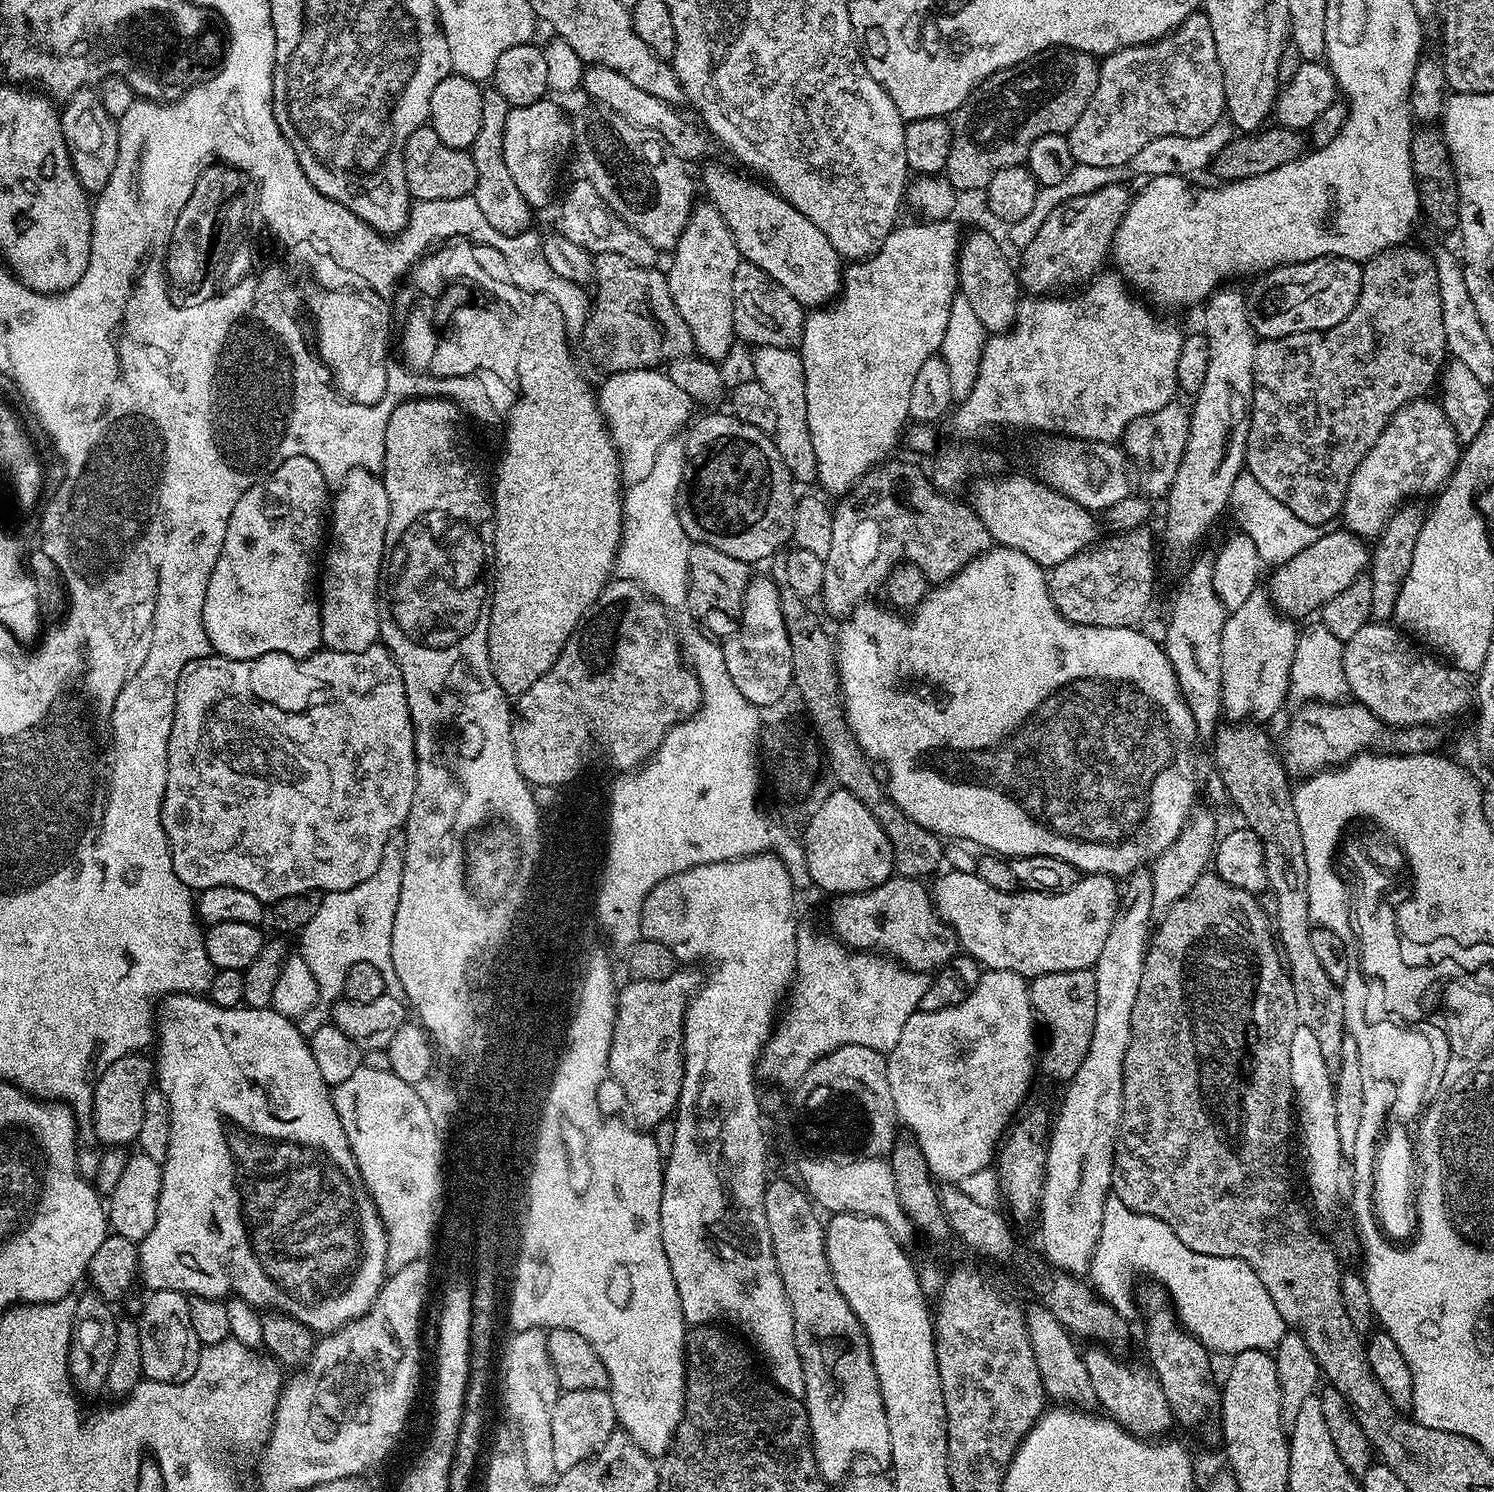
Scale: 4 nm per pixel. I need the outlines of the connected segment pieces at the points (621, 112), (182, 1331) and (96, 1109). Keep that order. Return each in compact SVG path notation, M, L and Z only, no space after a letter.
M601 64L589 67L584 73L582 92L593 96L597 105L614 110L619 116L626 118L626 122L642 130L654 130L659 136L666 138L669 149L682 161L700 160L708 152L710 136L703 127L695 128L680 113L679 107L662 102L662 98L654 98L654 94L646 94L646 90L638 90L638 86L634 86L634 82L626 78L626 74L618 74L618 70L610 70Z
M152 1292L149 1300L145 1302L144 1309L138 1315L140 1337L142 1338L142 1370L144 1379L167 1384L181 1384L194 1374L198 1366L200 1349L199 1338L194 1334L194 1326L190 1326L190 1310L188 1309L188 1296L182 1292Z
M133 1054L113 1060L105 1072L100 1073L92 1090L92 1128L104 1146L128 1146L139 1141L146 1094L154 1084L154 1064L147 1055Z

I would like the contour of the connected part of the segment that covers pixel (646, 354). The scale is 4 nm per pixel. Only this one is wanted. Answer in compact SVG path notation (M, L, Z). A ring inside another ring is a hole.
M595 253L594 256L594 289L596 300L591 301L588 321L584 327L582 343L592 360L609 373L638 370L639 368L655 368L667 366L673 360L681 360L683 356L693 355L690 326L682 322L682 314L678 314L678 306L674 306L674 298L668 289L668 278L659 267L639 268L630 263L622 254Z

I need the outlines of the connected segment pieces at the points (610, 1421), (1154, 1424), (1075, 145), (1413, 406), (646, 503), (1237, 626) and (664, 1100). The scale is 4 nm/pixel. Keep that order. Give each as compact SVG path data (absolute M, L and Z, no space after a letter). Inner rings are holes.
M561 1391L554 1402L554 1414L550 1418L550 1431L554 1437L554 1466L557 1473L570 1470L587 1460L617 1428L614 1402L607 1391Z
M1088 1346L1082 1352L1097 1405L1133 1436L1160 1438L1171 1433L1168 1431L1174 1428L1174 1417L1155 1372L1143 1363L1131 1364L1128 1360L1119 1360L1112 1352L1115 1351L1104 1346Z
M1197 10L1189 14L1182 23L1173 30L1167 32L1160 40L1154 40L1150 44L1131 44L1128 48L1119 48L1117 52L1111 52L1109 56L1100 60L1100 73L1098 74L1098 86L1094 86L1094 95L1091 96L1090 102L1086 102L1086 110L1082 110L1082 114L1078 118L1078 122L1074 122L1074 126L1067 132L1068 145L1070 146L1070 154L1076 164L1085 164L1086 166L1102 166L1103 168L1119 168L1127 165L1130 158L1134 158L1134 154L1138 154L1138 150L1142 150L1142 146L1146 146L1146 142L1150 142L1154 138L1162 138L1163 136L1201 136L1206 134L1206 130L1210 130L1210 126L1214 126L1225 115L1224 107L1224 84L1220 80L1220 67L1218 66L1218 46L1214 46L1214 30L1210 30L1210 22L1206 18L1203 10Z
M1432 398L1411 400L1409 404L1402 406L1394 413L1394 415L1392 415L1390 422L1382 430L1382 434L1378 434L1378 442L1374 442L1374 446L1370 446L1370 450L1366 454L1366 458L1362 458L1362 462L1358 462L1358 466L1354 470L1354 474L1348 483L1348 489L1346 490L1346 496L1344 498L1344 507L1342 509L1342 521L1344 520L1343 527L1347 529L1347 531L1355 534L1355 536L1359 536L1361 538L1375 538L1379 536L1386 521L1394 515L1396 509L1399 508L1401 504L1411 501L1413 498L1420 498L1416 496L1430 495L1429 497L1431 497L1433 494L1439 493L1440 489L1448 483L1448 477L1451 476L1453 470L1456 468L1456 464L1460 461L1461 451L1462 441L1456 436L1454 426L1447 420L1447 416L1443 412L1442 404L1437 402L1435 399L1432 401Z
M667 440L662 450L658 450L658 458L654 458L654 467L646 473L646 478L627 485L622 496L624 521L614 569L619 579L632 580L669 610L688 604L688 563L692 544L686 530L682 530L682 522L678 522L676 509L685 462L684 440Z
M1257 590L1233 612L1228 612L1222 630L1222 654L1220 655L1220 706L1223 715L1232 722L1265 722L1289 699L1288 679L1294 662L1294 650L1298 628L1289 617L1277 612L1267 591Z
M681 967L670 974L670 978L662 978L658 982L629 979L628 985L625 988L623 985L616 997L616 1021L612 1024L608 1071L611 1079L616 1079L617 1086L624 1091L624 1100L632 1111L631 1119L635 1127L641 1130L655 1129L656 1125L669 1119L675 1113L678 1094L682 1094L684 1015L688 1001L702 983L701 973L691 972L688 968L691 967Z

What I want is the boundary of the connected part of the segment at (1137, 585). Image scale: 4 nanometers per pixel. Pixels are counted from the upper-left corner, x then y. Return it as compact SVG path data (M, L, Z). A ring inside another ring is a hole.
M1151 527L1131 528L1128 532L1109 535L1109 540L1101 539L1099 543L1091 548L1085 548L1074 558L1066 558L1058 566L1054 566L1048 573L1048 594L1052 599L1056 611L1062 618L1066 618L1071 624L1081 624L1082 626L1096 626L1102 628L1135 628L1149 615L1148 607L1152 604L1152 591L1156 588L1156 564L1152 561L1152 532Z

